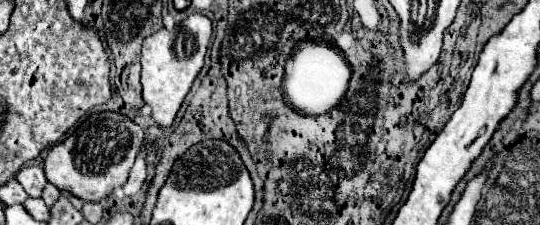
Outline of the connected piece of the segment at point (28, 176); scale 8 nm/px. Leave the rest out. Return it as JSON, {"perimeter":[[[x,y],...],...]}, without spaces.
{"perimeter":[[[25,166],[25,168],[21,168],[19,174],[17,174],[17,180],[21,182],[21,186],[25,188],[25,192],[31,198],[41,198],[41,190],[47,184],[45,172],[43,172],[41,166]]]}

